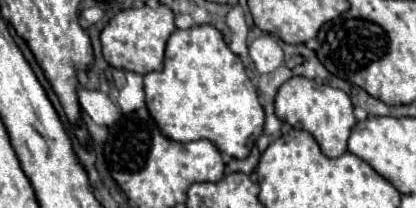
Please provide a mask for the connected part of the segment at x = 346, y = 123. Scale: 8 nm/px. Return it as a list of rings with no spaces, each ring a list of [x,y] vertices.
[[[292,77],[278,89],[274,103],[276,117],[292,125],[294,129],[308,131],[326,157],[340,157],[346,151],[346,141],[356,119],[352,113],[352,101],[344,91],[320,81],[310,81],[306,77]]]

